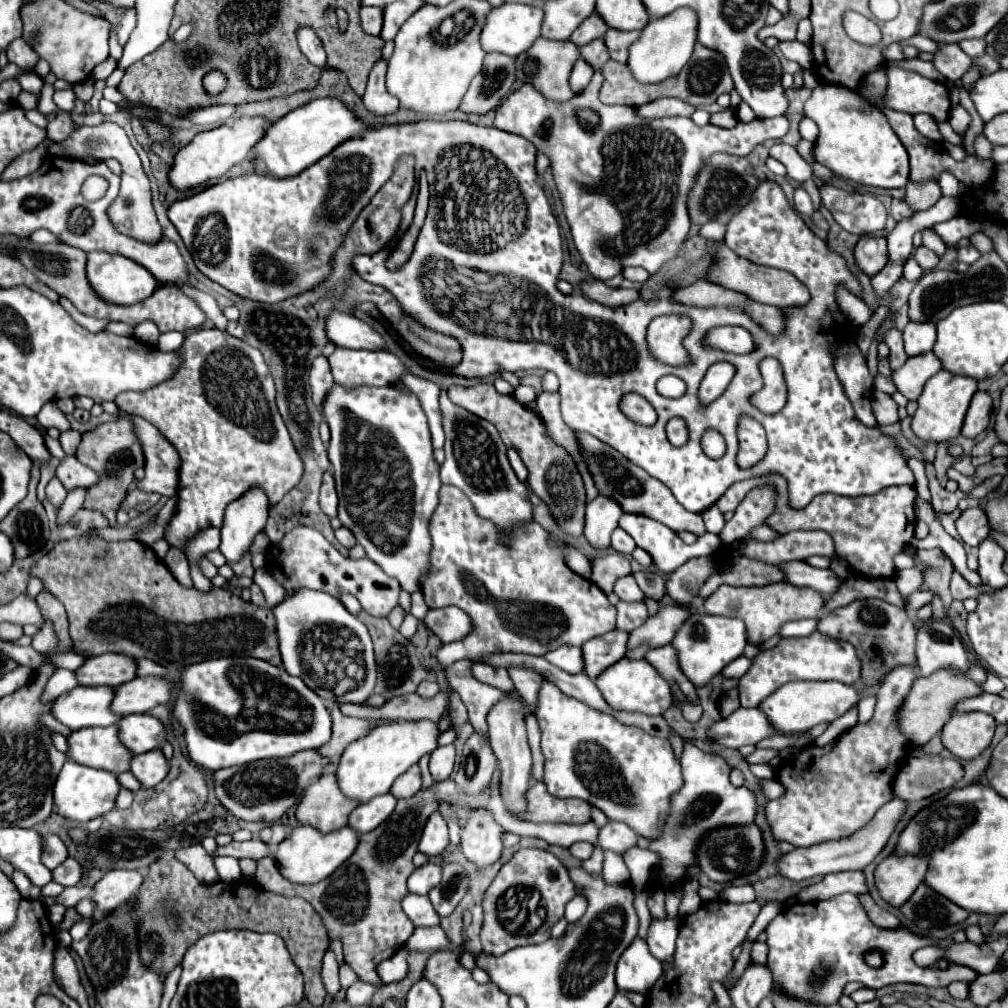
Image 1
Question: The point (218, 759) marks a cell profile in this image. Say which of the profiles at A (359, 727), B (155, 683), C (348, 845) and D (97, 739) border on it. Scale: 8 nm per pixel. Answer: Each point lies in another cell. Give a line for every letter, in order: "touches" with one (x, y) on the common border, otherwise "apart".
A: touches (332, 729)
B: touches (174, 692)
C: apart
D: apart

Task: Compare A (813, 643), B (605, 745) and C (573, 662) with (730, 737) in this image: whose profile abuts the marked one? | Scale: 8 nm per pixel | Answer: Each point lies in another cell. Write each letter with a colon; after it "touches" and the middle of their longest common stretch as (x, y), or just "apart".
A: touches (748, 707)
B: apart
C: apart

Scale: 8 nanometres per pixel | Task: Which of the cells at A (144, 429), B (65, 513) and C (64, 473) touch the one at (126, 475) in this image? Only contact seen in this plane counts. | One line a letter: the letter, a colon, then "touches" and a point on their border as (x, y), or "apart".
A: touches (136, 438)
B: touches (86, 496)
C: touches (90, 468)

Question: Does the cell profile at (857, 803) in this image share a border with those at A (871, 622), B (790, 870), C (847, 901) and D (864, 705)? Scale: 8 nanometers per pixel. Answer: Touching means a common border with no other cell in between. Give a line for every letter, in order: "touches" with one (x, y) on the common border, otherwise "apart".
A: touches (892, 669)
B: touches (852, 833)
C: apart
D: touches (873, 713)

